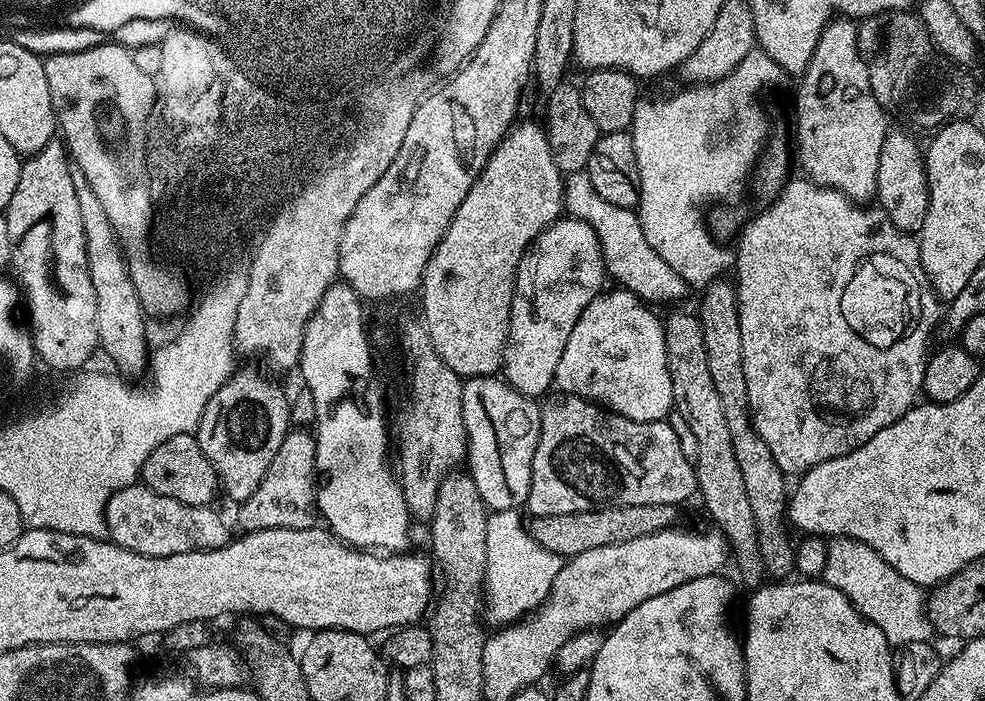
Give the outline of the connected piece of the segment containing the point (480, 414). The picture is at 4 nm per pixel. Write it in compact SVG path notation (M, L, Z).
M499 375L467 377L462 390L462 418L465 422L476 424L478 420L484 420L484 410L488 412L488 418L492 422L490 426L494 426L494 430L498 432L498 446L502 456L500 468L504 468L504 474L500 476L504 476L506 484L480 484L478 494L483 498L485 508L492 512L523 509L530 494L534 450L538 450L541 405L533 397L514 390Z

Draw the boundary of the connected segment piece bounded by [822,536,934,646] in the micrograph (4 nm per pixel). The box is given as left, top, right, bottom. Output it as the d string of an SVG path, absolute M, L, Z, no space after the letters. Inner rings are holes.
M849 536L833 539L828 545L826 570L822 577L825 584L842 590L846 598L882 634L886 634L889 645L899 646L910 642L929 642L934 633L928 620L926 592L919 584L910 582L890 562L886 562L874 549Z

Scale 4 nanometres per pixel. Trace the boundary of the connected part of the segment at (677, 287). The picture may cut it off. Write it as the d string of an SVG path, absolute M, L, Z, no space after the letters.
M587 171L567 173L564 181L564 207L571 219L581 220L592 227L604 255L604 271L620 283L617 285L621 289L632 292L653 305L680 300L684 295L689 295L688 283L678 278L678 274L674 274L674 270L670 270L670 266L666 266L666 262L658 258L658 250L654 250L650 242L646 242L639 215L631 208L606 202L606 198L602 198L602 194L594 190L594 182L590 182Z

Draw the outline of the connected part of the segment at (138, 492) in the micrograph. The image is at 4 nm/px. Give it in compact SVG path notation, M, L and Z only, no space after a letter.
M137 482L131 484L129 488L118 490L110 498L106 506L108 536L112 543L147 556L169 556L170 554L190 554L191 552L214 550L226 546L230 539L227 522L214 509L215 507L212 506L183 504L174 498L166 498L154 490L145 488L143 483Z

